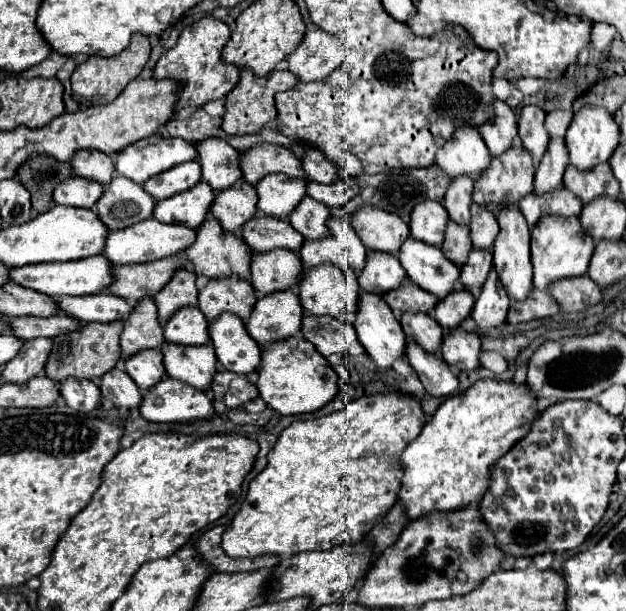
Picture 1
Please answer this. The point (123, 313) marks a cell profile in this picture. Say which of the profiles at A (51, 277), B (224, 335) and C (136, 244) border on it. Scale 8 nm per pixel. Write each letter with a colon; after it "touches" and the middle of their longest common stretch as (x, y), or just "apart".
A: touches (80, 295)
B: apart
C: apart

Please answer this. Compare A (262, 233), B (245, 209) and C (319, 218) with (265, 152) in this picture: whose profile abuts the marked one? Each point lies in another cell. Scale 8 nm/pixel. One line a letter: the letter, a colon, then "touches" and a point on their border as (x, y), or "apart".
A: apart
B: touches (248, 182)
C: apart

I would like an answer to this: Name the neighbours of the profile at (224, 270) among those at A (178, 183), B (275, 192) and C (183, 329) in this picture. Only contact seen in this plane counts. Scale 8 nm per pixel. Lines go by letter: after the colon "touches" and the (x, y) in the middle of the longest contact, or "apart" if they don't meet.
A: apart
B: apart
C: apart

